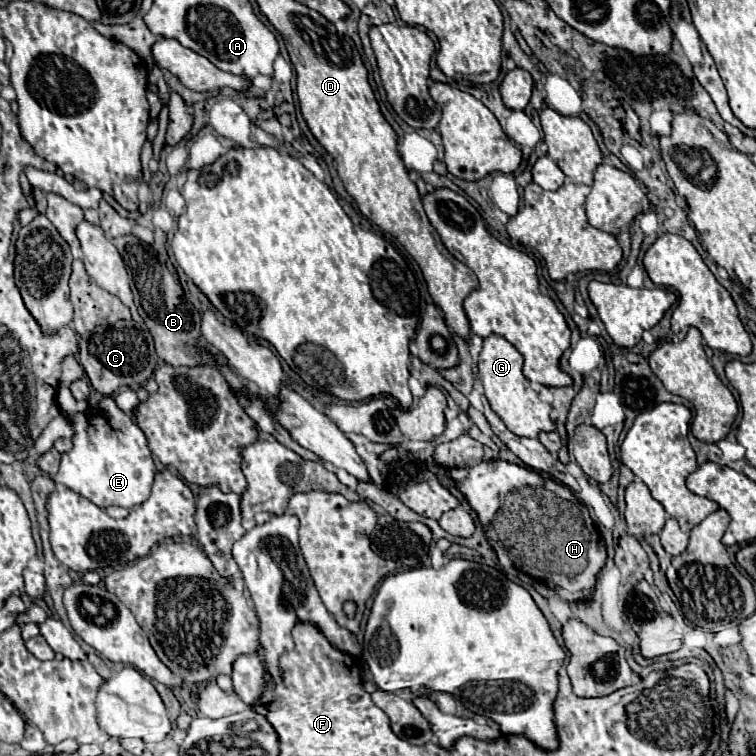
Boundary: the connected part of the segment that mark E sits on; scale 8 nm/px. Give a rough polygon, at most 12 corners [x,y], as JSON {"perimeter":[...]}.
{"perimeter":[[112,398],[74,414],[56,482],[100,508],[150,496],[144,432]]}

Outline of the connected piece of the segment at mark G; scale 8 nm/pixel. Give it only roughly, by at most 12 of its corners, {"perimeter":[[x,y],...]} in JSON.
{"perimeter":[[488,336],[478,378],[492,410],[516,436],[552,432],[522,374],[522,354]]}

